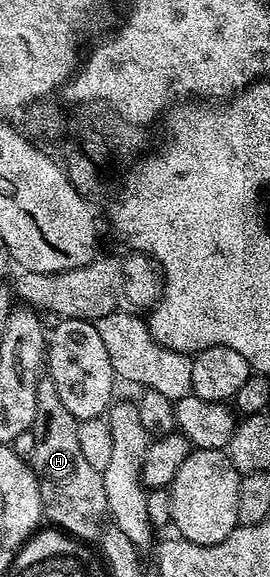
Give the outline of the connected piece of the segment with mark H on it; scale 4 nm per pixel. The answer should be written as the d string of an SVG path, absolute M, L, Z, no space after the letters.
M41 376L38 387L38 399L34 399L34 423L30 432L34 435L34 451L30 458L30 464L34 475L38 479L38 495L40 507L45 522L51 523L57 529L63 529L70 537L78 541L92 543L101 536L108 517L108 504L106 503L106 487L104 475L94 471L86 458L82 456L82 450L78 443L78 427L80 422L70 411L66 411L66 403L58 399L58 387L54 387L54 379L50 376Z

